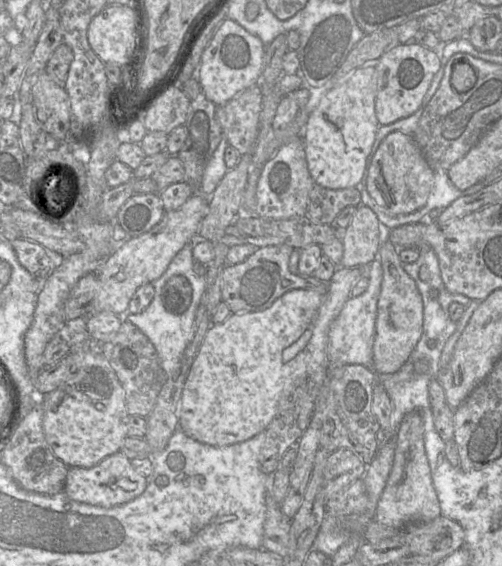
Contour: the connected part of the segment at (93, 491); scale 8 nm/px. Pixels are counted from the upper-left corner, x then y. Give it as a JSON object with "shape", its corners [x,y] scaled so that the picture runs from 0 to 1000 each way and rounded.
{"shape":[[[233,799],[211,807],[181,827],[137,827],[127,867],[147,885],[207,898],[223,898],[249,890],[279,876],[291,866],[293,857],[295,846],[269,832],[261,813],[243,799]]]}

